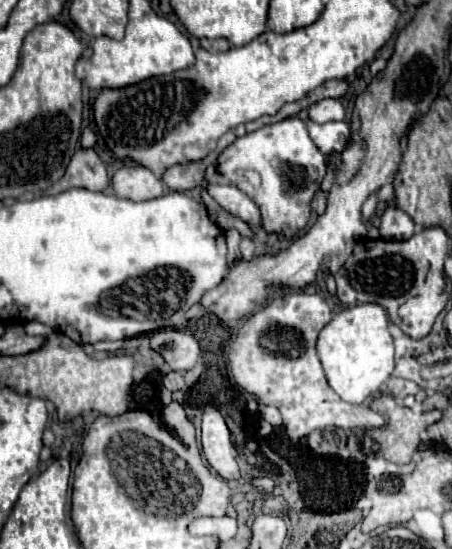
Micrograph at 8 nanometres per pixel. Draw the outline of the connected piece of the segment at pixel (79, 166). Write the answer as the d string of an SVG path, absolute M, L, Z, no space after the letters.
M77 150L65 170L65 176L55 182L47 194L59 194L67 188L87 188L93 192L105 192L111 186L105 164L93 150Z

